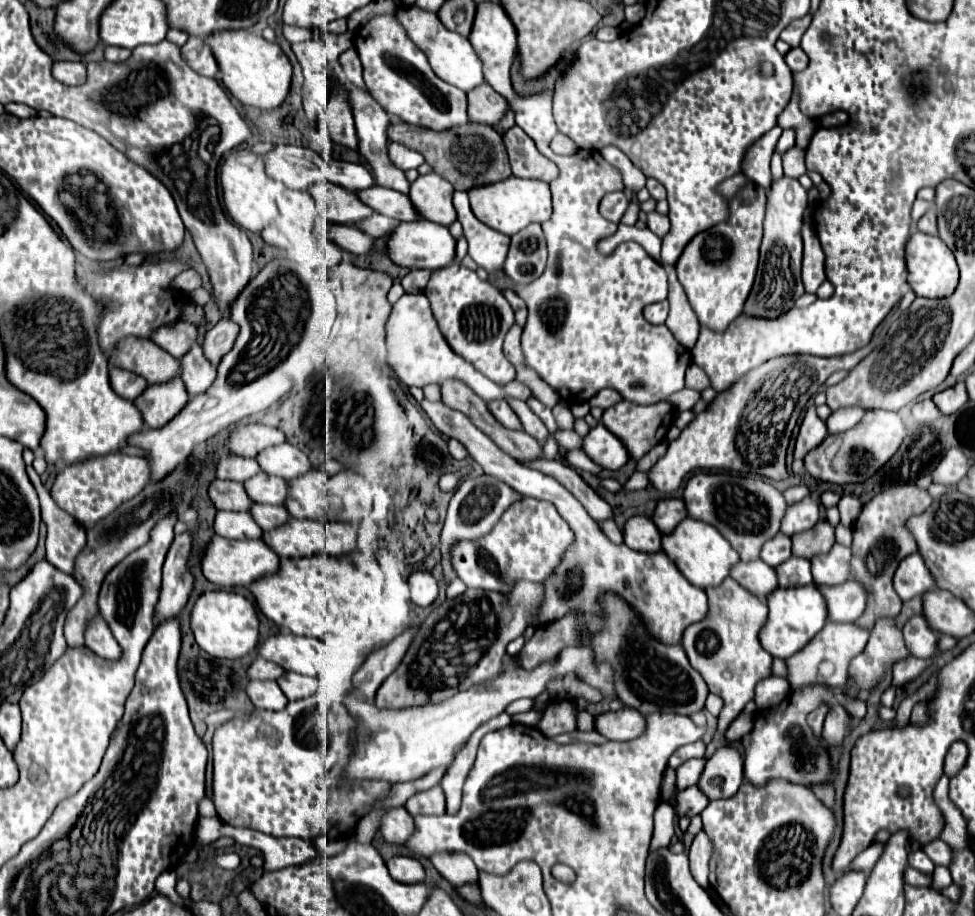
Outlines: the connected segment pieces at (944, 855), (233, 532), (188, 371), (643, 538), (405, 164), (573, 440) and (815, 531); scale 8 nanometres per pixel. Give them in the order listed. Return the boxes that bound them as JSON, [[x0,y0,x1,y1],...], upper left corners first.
[[923,840,951,866],[213,512,263,540],[181,344,217,396],[623,516,661,552],[389,144,425,172],[551,430,581,450],[791,522,835,558]]

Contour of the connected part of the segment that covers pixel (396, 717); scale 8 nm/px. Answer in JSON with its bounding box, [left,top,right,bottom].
[345,644,615,782]

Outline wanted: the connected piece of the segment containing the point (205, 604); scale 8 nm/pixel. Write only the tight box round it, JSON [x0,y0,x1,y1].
[191,590,259,658]

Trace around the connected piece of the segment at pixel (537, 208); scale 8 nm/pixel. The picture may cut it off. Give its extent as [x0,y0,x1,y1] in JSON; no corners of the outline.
[469,178,551,236]

